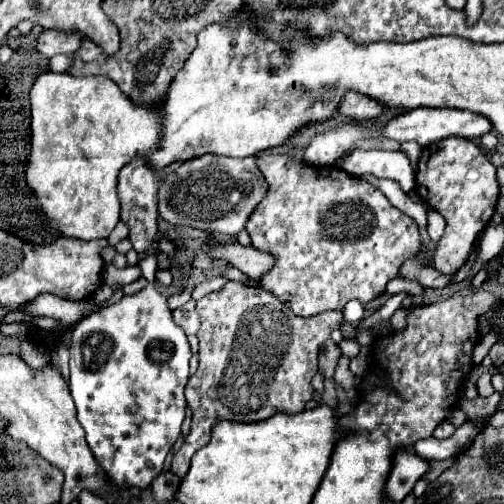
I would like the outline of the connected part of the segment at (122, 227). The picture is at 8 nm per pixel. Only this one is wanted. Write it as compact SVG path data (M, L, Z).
M120 220L111 234L107 237L109 245L115 246L122 239L128 237L128 234L129 229L127 228L126 224Z

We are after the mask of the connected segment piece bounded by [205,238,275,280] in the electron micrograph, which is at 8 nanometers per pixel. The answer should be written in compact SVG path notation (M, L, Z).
M205 238L205 252L211 260L227 260L253 280L259 280L259 276L275 264L275 258L269 252L259 252L253 246L241 246L237 240Z

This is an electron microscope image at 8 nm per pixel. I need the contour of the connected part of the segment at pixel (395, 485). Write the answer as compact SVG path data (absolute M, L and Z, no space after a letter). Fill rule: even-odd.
M401 448L401 452L393 456L393 464L391 464L387 484L385 484L383 498L391 502L403 502L403 498L411 494L415 482L421 476L425 476L429 470L431 470L431 464L427 460Z

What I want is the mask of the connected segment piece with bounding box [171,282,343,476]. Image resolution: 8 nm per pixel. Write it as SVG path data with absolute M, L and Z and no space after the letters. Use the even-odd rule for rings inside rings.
M227 282L221 290L203 296L197 302L197 312L201 318L201 328L197 332L199 338L199 368L189 378L185 388L185 396L189 408L193 412L191 434L185 438L179 452L173 456L171 472L175 476L185 476L191 464L193 454L203 448L211 438L211 428L219 420L231 422L261 422L271 418L275 412L297 414L305 410L305 404L313 398L311 378L317 374L317 354L321 344L329 338L329 334L339 328L341 312L321 312L317 316L299 318L285 306L277 296L271 296L263 288L247 288L241 282Z

